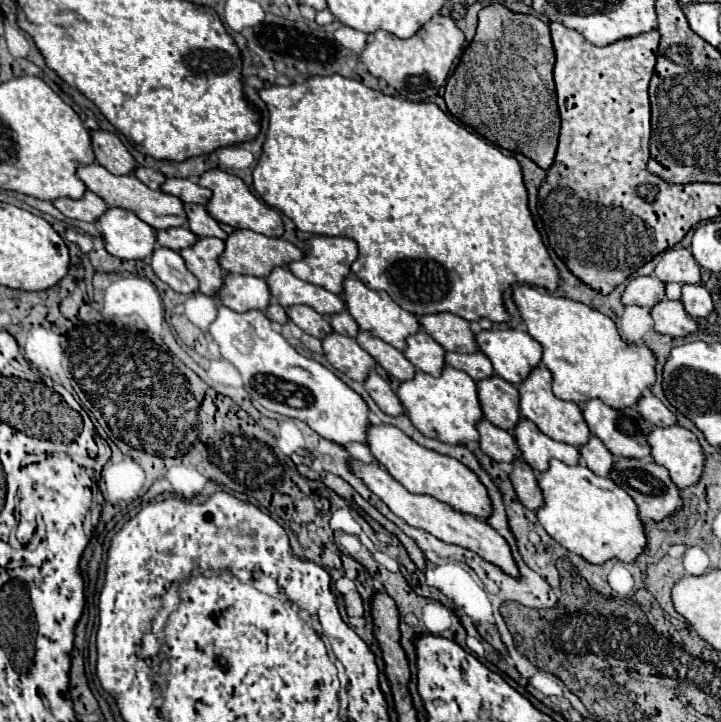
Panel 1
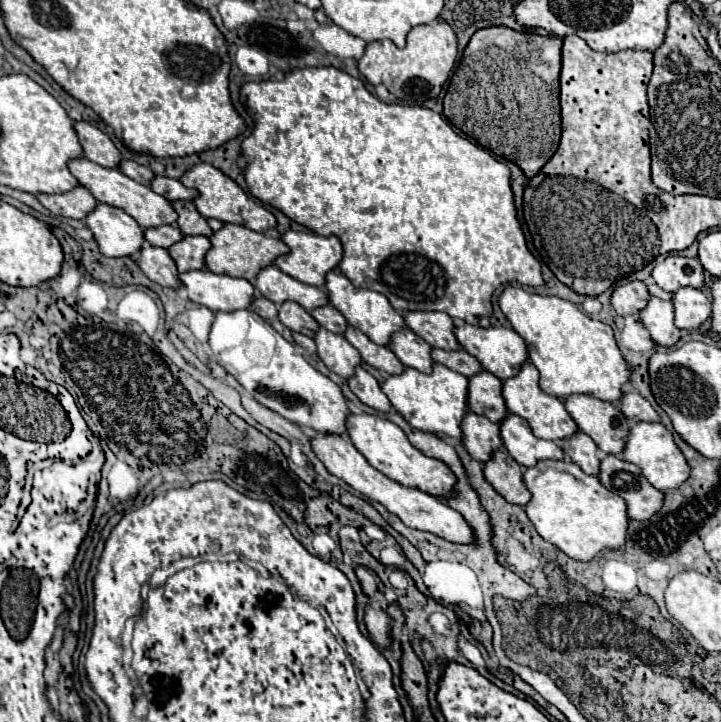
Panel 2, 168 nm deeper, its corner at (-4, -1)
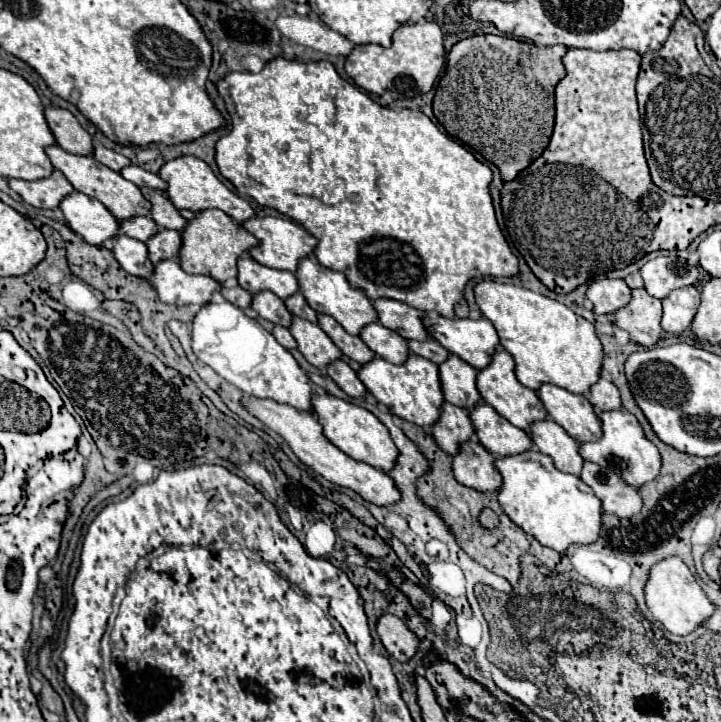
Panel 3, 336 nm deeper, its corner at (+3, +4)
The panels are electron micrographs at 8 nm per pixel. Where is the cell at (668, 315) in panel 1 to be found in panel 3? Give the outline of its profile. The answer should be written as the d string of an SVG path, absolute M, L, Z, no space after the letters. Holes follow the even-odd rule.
M645 288L631 290L631 302L613 314L613 324L623 328L635 344L655 346L661 338L661 300L649 296Z

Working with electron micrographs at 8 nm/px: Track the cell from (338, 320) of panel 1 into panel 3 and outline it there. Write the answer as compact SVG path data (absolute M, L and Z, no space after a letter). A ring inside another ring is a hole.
M295 292L293 296L289 296L289 298L285 300L285 306L287 306L287 310L289 310L293 316L305 318L305 320L309 320L309 322L317 322L317 312L315 312L313 308L309 308L309 304L305 302L305 298L303 298L299 292Z

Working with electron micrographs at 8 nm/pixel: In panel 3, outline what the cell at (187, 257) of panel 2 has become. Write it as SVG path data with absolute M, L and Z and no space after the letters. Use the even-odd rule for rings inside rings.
M159 230L145 244L147 244L147 250L149 250L149 260L153 264L157 264L159 260L167 260L167 258L177 258L179 256L181 234L175 232L175 230Z

